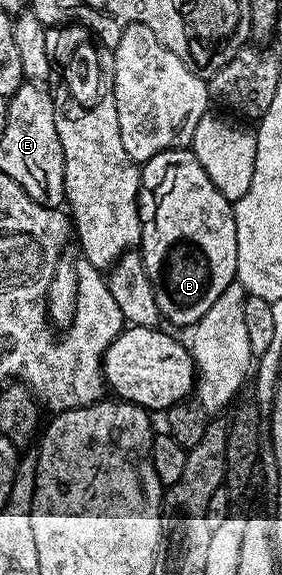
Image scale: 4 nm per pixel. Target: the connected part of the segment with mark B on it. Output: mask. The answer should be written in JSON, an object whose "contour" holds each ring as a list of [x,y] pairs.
{"contour":[[[188,147],[167,149],[143,162],[139,200],[142,202],[142,228],[138,253],[152,280],[161,318],[172,325],[196,326],[218,295],[236,280],[238,235],[233,202],[226,200],[222,191],[210,183],[210,175],[202,171],[202,163],[198,163]]]}

